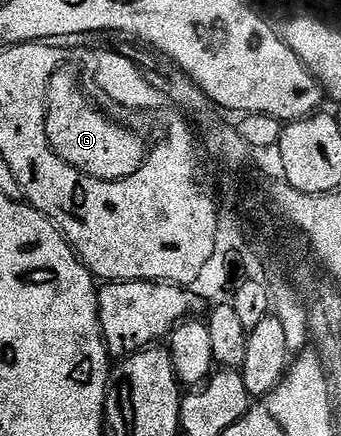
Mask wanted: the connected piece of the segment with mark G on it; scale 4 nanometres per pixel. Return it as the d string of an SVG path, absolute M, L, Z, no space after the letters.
M62 68L49 80L45 116L49 145L65 162L89 177L103 181L129 177L143 165L147 155L146 144L144 146L134 131L126 130L102 111L95 108L85 110L86 95L79 87L76 73L68 69Z

